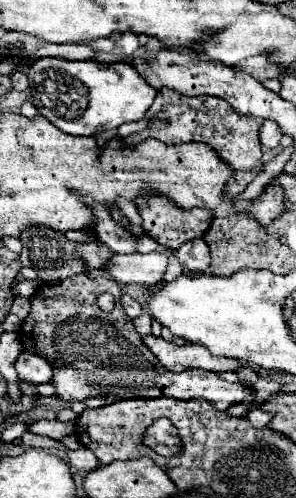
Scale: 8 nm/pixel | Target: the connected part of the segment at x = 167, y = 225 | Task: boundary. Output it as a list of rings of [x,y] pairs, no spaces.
[[[146,197],[140,199],[138,213],[142,215],[142,227],[152,239],[170,249],[178,249],[182,243],[198,239],[212,223],[212,211],[192,209],[182,211],[172,201],[164,197]]]

